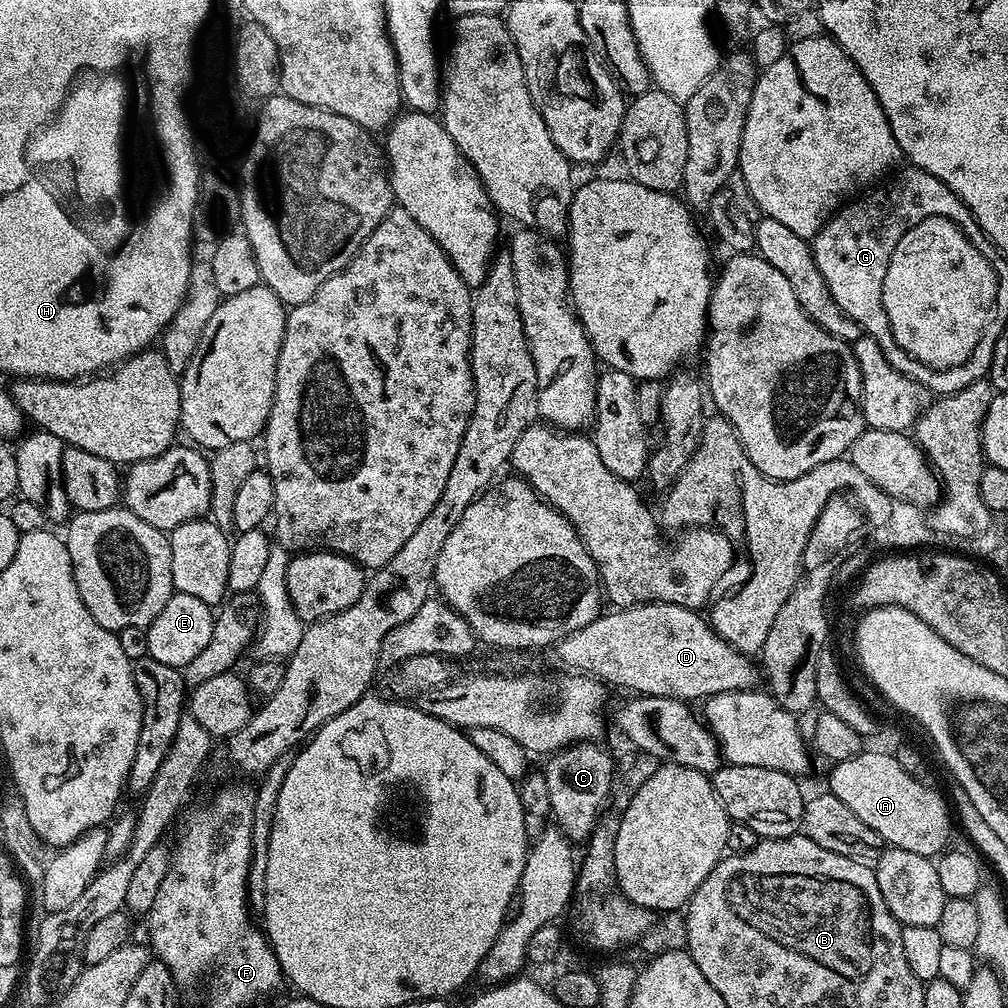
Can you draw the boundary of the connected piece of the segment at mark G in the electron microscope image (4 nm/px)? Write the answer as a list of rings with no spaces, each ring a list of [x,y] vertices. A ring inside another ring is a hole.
[[[911,166],[905,169],[905,172],[897,171],[891,177],[892,184],[885,188],[880,188],[877,192],[869,191],[845,203],[835,215],[829,217],[810,243],[814,262],[822,272],[822,278],[826,280],[834,302],[838,302],[838,306],[842,306],[842,310],[850,314],[854,322],[858,322],[861,333],[872,336],[874,342],[882,346],[882,354],[886,354],[894,370],[917,380],[920,377],[920,366],[904,364],[904,354],[894,346],[880,308],[878,294],[880,282],[884,282],[882,274],[886,274],[888,268],[886,258],[890,256],[894,242],[906,226],[922,226],[930,216],[938,216],[942,220],[958,220],[966,228],[966,234],[974,238],[983,238],[985,234],[968,207],[941,180],[934,178],[934,174],[926,174],[926,170]]]

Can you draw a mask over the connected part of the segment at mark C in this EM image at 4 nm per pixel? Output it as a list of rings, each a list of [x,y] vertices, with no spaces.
[[[596,742],[570,744],[551,753],[542,765],[546,787],[550,793],[551,819],[569,840],[587,841],[600,817],[601,808],[611,788],[614,756]]]

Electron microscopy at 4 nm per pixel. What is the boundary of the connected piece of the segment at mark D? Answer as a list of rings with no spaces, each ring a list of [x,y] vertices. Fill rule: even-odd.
[[[635,604],[633,608],[616,608],[608,610],[597,616],[594,622],[590,622],[590,626],[582,626],[582,630],[578,630],[574,634],[570,634],[566,638],[562,638],[554,646],[556,656],[561,660],[563,667],[568,670],[575,670],[585,673],[589,676],[596,677],[597,680],[605,685],[617,684],[620,688],[629,688],[629,693],[639,694],[642,696],[669,696],[670,698],[678,698],[689,702],[700,702],[710,696],[717,696],[723,692],[747,692],[753,687],[752,684],[758,680],[758,668],[755,663],[751,664],[749,657],[743,652],[739,652],[734,646],[727,644],[720,635],[710,626],[707,619],[700,617],[699,611],[683,608],[677,604]]]

